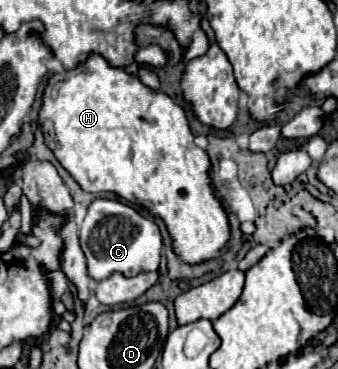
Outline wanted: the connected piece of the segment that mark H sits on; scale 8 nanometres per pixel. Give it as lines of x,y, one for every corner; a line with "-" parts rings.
90,55
86,63
66,73
56,73
44,93
42,133
62,167
88,193
112,191
128,203
146,209
162,219
172,239
174,253
184,265
216,261
230,245
232,227
222,199
210,181
210,157
194,143
186,113
166,93
152,91
136,75
114,69
100,55

